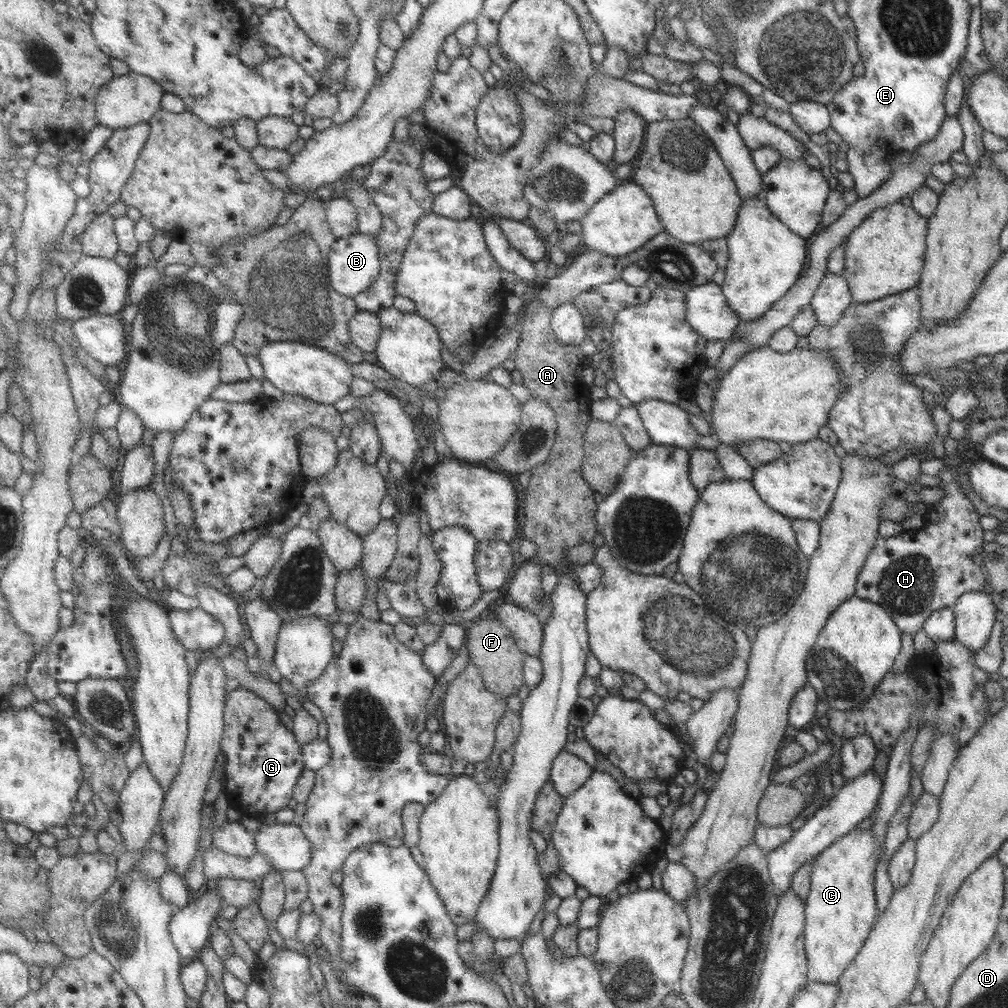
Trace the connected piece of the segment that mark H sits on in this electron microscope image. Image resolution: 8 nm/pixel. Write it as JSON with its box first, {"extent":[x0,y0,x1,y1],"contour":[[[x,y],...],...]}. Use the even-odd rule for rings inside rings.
{"extent":[854,460,986,635],"contour":[[[950,460],[947,466],[941,468],[936,477],[939,479],[938,487],[943,490],[943,498],[935,505],[927,505],[926,515],[924,517],[923,526],[909,533],[901,531],[898,535],[891,538],[875,539],[873,549],[867,553],[865,562],[860,568],[857,575],[854,596],[867,600],[873,604],[885,608],[889,616],[893,619],[895,626],[900,632],[913,635],[917,630],[921,630],[923,621],[929,617],[929,613],[937,609],[953,608],[961,594],[967,592],[982,592],[986,584],[986,573],[981,571],[980,565],[974,564],[972,556],[981,552],[981,547],[984,543],[982,534],[984,531],[979,524],[980,515],[974,510],[971,505],[971,500],[965,496],[960,490],[958,484],[958,476],[956,476],[955,468],[965,469],[965,464],[962,460]]]}

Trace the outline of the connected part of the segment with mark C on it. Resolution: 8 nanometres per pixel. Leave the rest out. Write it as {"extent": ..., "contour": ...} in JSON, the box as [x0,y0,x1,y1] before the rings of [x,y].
{"extent":[804,829,879,984],"contour":[[[853,829],[834,840],[813,859],[809,892],[804,900],[806,980],[835,984],[864,946],[876,920],[873,874],[879,849],[871,829]]]}

